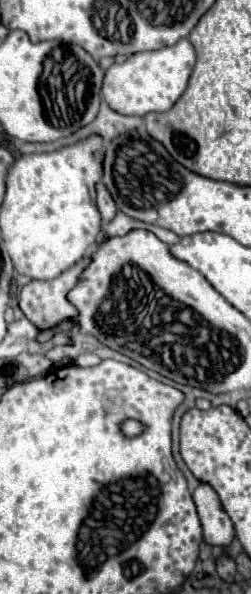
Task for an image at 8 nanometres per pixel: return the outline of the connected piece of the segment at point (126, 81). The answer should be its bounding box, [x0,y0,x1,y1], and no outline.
[102,38,196,116]

